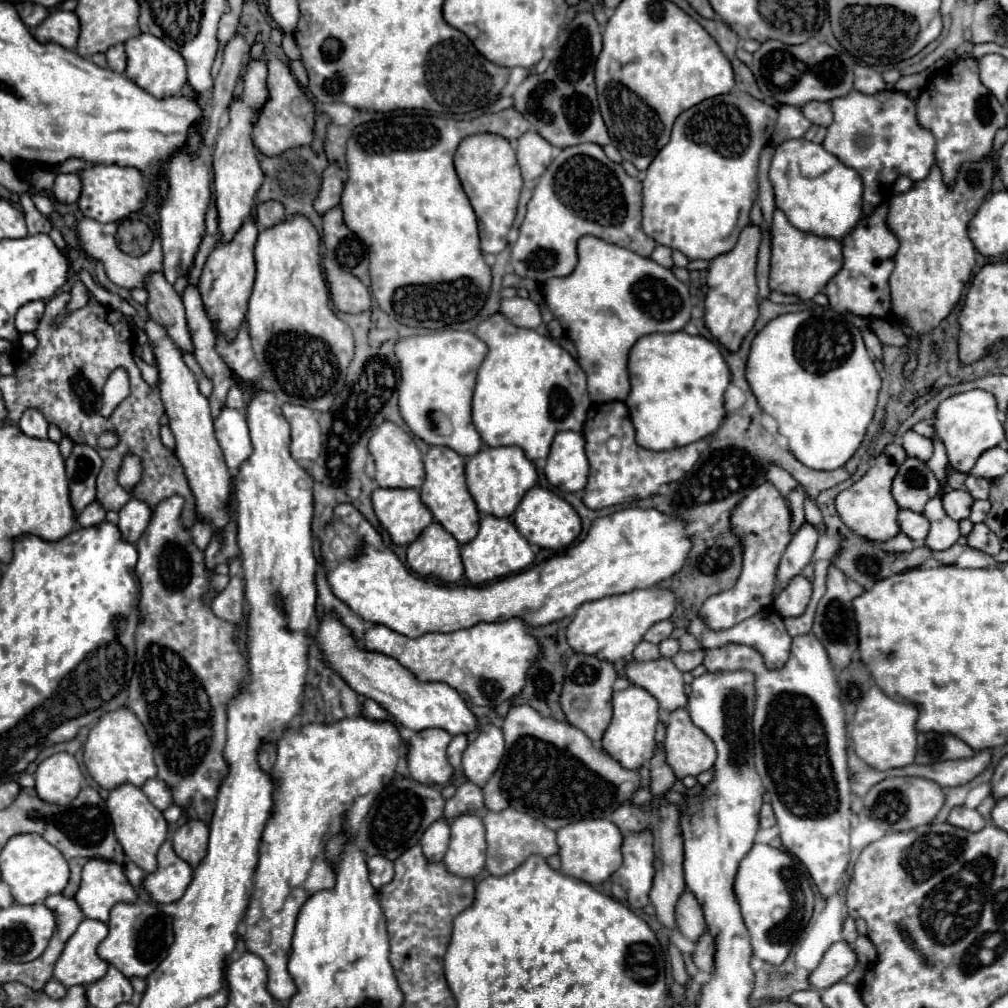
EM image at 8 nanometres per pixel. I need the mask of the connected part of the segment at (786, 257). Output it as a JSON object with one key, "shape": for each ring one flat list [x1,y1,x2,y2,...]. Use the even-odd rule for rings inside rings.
{"shape":[[780,209,774,211,772,269,770,269,772,291,784,293,784,295,796,295,802,301,808,301,824,289,824,285,840,271,840,267,842,267,842,241,840,239,804,233,792,227]]}

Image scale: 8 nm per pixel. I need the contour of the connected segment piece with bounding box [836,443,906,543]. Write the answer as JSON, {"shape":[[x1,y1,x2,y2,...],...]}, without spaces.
{"shape":[[898,443,886,445,886,449,874,459,876,463,868,469,868,473,836,497,836,509,838,509,840,519,858,535,862,535,870,541,882,543,900,533,900,527,896,521,900,507,890,493,890,485,892,485,892,479,894,479,898,467,904,463,904,459,906,459,906,451,902,449,902,445,898,445]]}

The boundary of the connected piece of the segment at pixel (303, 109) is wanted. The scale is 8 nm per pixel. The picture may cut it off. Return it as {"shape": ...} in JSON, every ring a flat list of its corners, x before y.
{"shape":[[276,57,268,61,268,91,270,91,270,99,262,109,252,131,252,139,258,151,264,157,278,157,288,149,310,145,314,139,314,119,316,119,314,105,294,81,290,69]]}

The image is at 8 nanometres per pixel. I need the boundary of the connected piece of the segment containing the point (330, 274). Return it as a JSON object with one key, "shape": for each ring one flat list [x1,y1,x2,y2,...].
{"shape":[[334,257,324,259,324,271,330,285,330,297,338,311,342,313,364,313,370,309,372,297,368,287,354,275,342,269]]}

